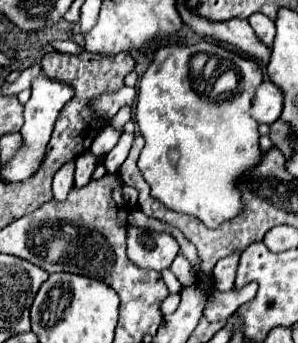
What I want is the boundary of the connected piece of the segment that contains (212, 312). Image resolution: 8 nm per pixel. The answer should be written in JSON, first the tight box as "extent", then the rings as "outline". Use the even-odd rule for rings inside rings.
{"extent":[205,282,257,322],"outline":[[[249,282],[247,286],[243,286],[241,290],[229,290],[225,294],[221,292],[213,292],[207,298],[207,306],[205,306],[205,318],[209,322],[221,322],[227,320],[241,304],[253,300],[257,294],[257,282]]]}

